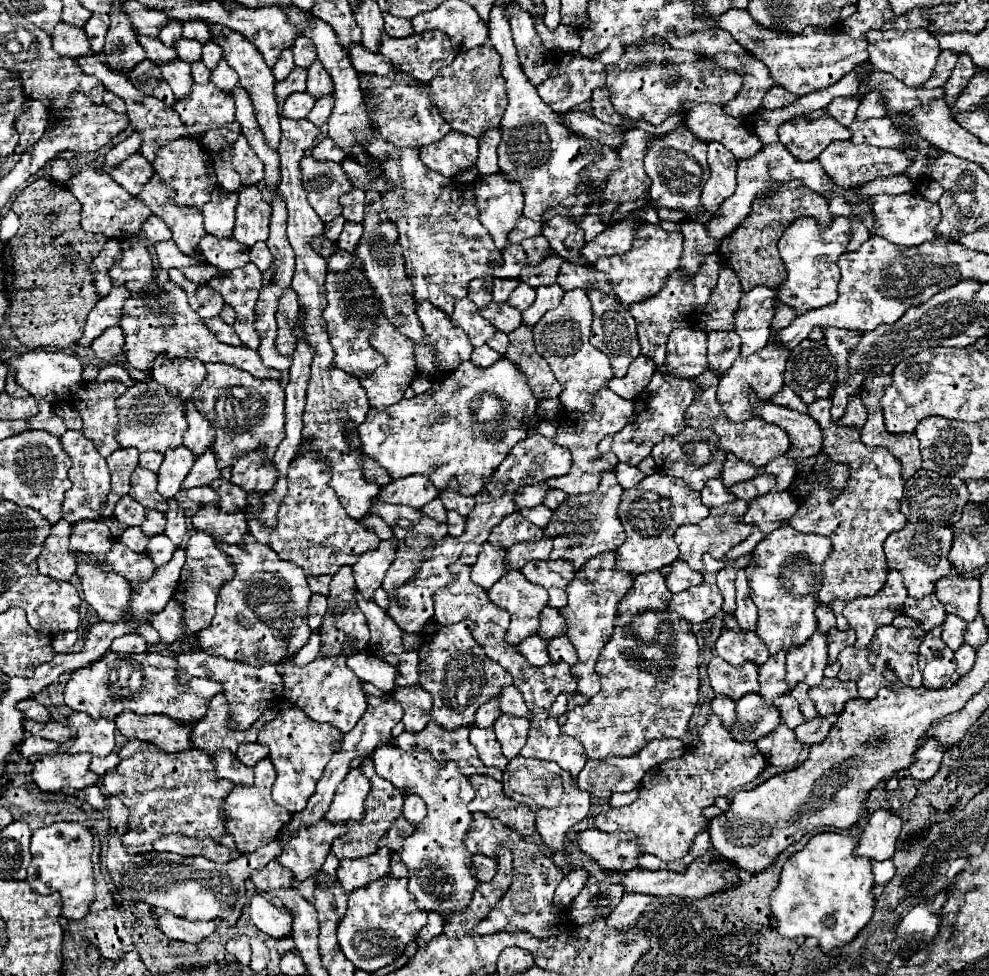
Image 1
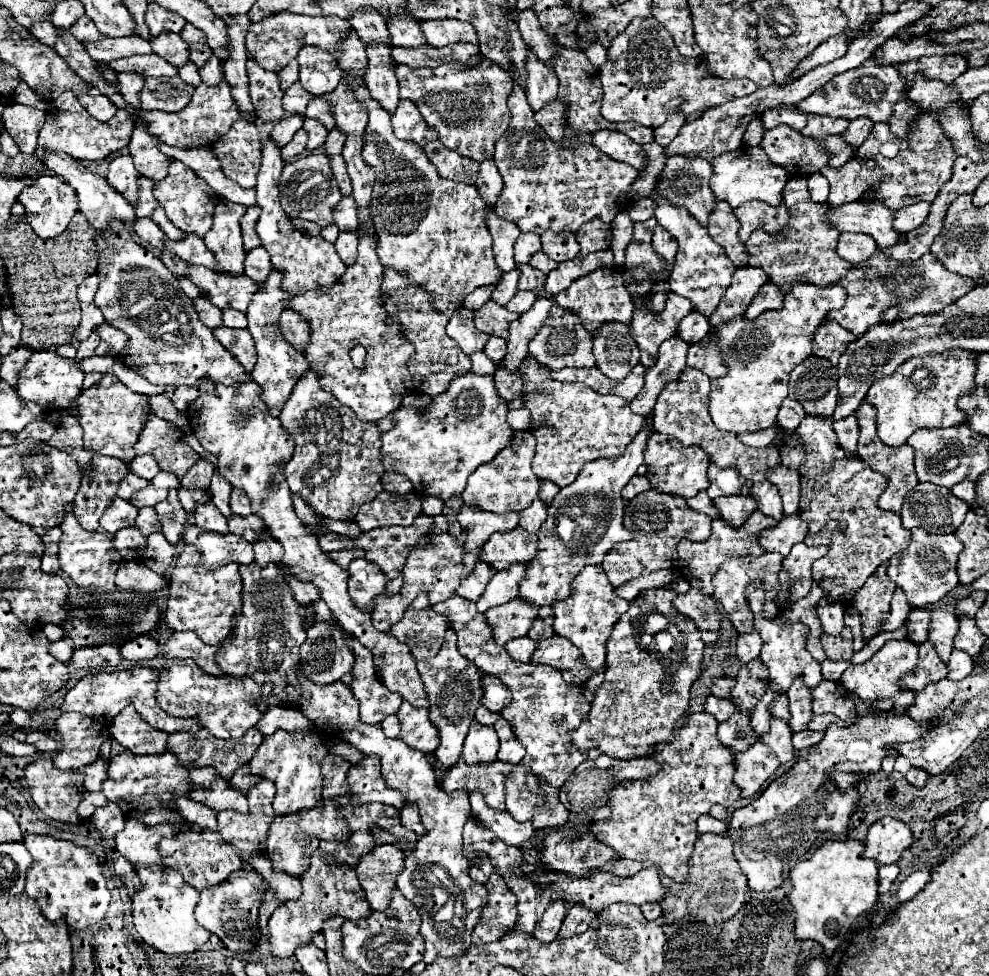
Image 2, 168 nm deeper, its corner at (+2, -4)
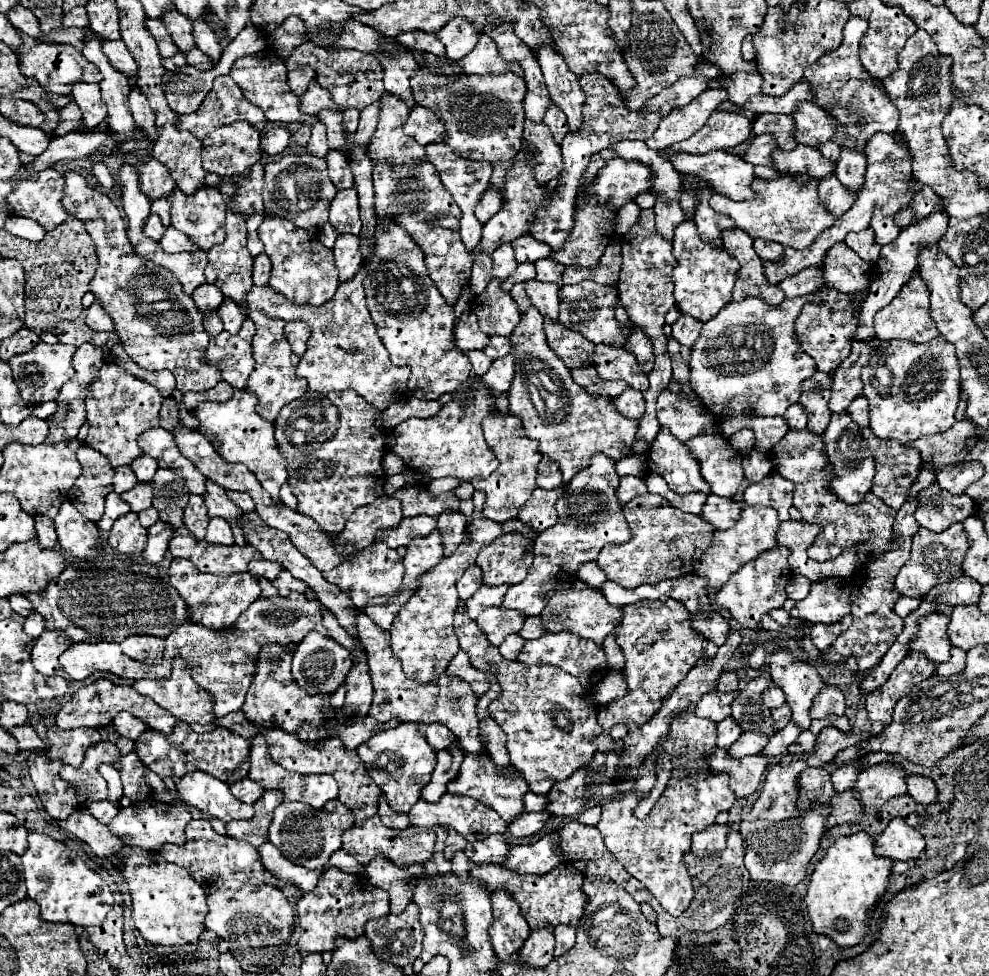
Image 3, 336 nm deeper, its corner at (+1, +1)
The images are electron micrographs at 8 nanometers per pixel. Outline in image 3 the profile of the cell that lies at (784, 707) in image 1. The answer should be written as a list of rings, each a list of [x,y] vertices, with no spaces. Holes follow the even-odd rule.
[[[769,684],[769,688],[761,694],[761,700],[767,708],[779,708],[783,702],[785,702],[785,694],[783,690],[777,686],[777,684]]]

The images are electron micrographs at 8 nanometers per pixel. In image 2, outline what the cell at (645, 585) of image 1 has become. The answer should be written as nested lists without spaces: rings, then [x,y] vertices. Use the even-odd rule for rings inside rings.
[[[648,589],[644,591],[642,595],[638,595],[634,601],[630,601],[630,609],[618,619],[618,623],[614,625],[612,629],[612,635],[608,639],[608,653],[606,653],[606,671],[604,671],[604,683],[598,687],[596,695],[594,695],[594,701],[592,701],[592,709],[588,713],[588,719],[570,733],[572,737],[572,743],[590,759],[596,759],[598,755],[606,753],[610,757],[616,757],[616,759],[630,759],[630,755],[650,755],[654,751],[654,747],[658,743],[666,743],[674,737],[676,733],[676,725],[686,717],[686,711],[690,707],[690,687],[692,683],[698,679],[700,675],[701,665],[703,661],[704,642],[700,639],[698,634],[690,635],[687,638],[685,644],[685,656],[682,663],[674,671],[672,679],[670,681],[664,681],[666,677],[666,669],[658,663],[656,657],[650,657],[644,649],[638,647],[634,635],[638,633],[638,625],[642,623],[642,619],[648,615],[648,613],[662,613],[666,615],[674,625],[678,625],[682,631],[688,631],[688,623],[686,623],[686,617],[680,615],[676,611],[676,607],[672,607],[672,593],[670,589]]]

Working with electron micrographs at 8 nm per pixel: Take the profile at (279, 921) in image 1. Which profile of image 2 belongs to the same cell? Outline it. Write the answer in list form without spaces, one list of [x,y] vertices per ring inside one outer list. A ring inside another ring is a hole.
[[[316,851],[310,859],[310,867],[300,877],[302,895],[296,901],[283,903],[268,919],[268,941],[272,945],[272,953],[278,957],[290,957],[300,943],[308,943],[316,931],[322,929],[324,919],[328,915],[342,915],[344,919],[358,921],[368,915],[370,907],[364,899],[364,891],[360,891],[360,883],[356,873],[348,865],[338,865],[340,861],[332,855]]]

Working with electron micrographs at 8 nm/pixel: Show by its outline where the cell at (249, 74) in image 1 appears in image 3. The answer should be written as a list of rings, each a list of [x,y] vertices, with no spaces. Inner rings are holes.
[[[265,218],[259,228],[259,238],[265,244],[265,254],[271,258],[273,272],[269,286],[283,294],[291,304],[321,306],[333,298],[337,290],[337,268],[333,262],[333,250],[325,248],[317,236],[305,230],[297,230],[283,218]]]

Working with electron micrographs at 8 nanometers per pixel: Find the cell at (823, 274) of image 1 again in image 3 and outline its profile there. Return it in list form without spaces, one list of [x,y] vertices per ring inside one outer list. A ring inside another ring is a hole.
[[[809,296],[785,300],[781,306],[765,306],[757,298],[745,302],[729,302],[715,318],[703,324],[701,336],[691,346],[689,382],[705,408],[715,416],[783,416],[785,410],[801,396],[801,384],[815,374],[813,358],[809,358],[793,338],[793,324]]]

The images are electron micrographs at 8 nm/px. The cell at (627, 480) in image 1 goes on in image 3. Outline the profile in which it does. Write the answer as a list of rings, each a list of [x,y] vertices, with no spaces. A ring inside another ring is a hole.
[[[623,476],[617,488],[617,498],[621,504],[627,504],[631,498],[639,496],[639,494],[647,494],[645,482],[637,476]]]

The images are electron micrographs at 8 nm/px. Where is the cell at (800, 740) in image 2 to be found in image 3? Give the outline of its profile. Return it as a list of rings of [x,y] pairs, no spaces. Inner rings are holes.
[[[809,730],[807,732],[801,732],[799,734],[799,738],[797,738],[797,742],[793,742],[791,746],[789,746],[789,754],[805,754],[805,752],[811,752],[813,750],[813,746],[815,746],[815,734],[811,734]]]

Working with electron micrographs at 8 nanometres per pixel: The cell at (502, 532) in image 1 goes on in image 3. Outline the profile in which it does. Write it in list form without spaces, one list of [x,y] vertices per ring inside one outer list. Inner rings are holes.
[[[503,534],[493,544],[481,548],[475,564],[481,568],[483,584],[487,584],[487,586],[501,586],[501,584],[511,584],[513,586],[513,584],[519,584],[527,576],[527,570],[533,564],[533,540],[529,540],[521,534]]]

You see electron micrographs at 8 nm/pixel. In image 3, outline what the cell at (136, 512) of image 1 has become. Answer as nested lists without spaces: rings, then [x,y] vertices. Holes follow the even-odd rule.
[[[111,492],[111,494],[105,498],[105,512],[103,512],[101,520],[95,522],[95,524],[97,524],[97,528],[101,528],[101,530],[111,530],[113,522],[115,522],[119,516],[127,514],[127,512],[129,512],[129,504],[123,502],[119,494]]]

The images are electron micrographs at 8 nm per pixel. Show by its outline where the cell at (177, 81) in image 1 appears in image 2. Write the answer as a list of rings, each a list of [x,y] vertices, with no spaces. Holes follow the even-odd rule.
[[[156,53],[150,55],[132,55],[128,59],[116,59],[110,63],[110,67],[120,73],[120,71],[140,71],[144,77],[174,77],[178,75],[178,67],[170,65],[166,59],[162,59]]]

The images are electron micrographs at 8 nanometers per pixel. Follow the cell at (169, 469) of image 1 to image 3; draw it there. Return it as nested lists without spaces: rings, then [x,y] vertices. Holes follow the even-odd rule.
[[[139,482],[133,490],[127,490],[125,494],[121,494],[121,498],[125,498],[125,502],[129,504],[129,508],[133,512],[141,512],[141,510],[151,506],[153,488],[149,484],[145,484],[145,482]]]

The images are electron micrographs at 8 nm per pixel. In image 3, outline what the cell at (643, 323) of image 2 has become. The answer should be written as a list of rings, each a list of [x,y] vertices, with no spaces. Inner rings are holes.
[[[637,326],[633,328],[633,334],[631,334],[629,342],[625,344],[625,350],[637,358],[637,362],[645,374],[649,374],[653,370],[653,360],[655,360],[653,346],[641,328],[637,328]]]

